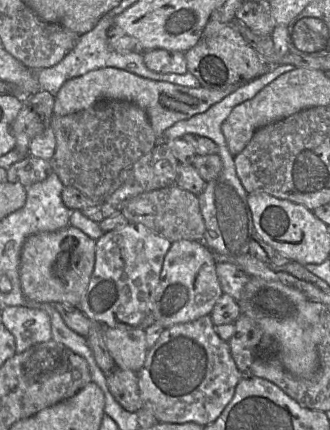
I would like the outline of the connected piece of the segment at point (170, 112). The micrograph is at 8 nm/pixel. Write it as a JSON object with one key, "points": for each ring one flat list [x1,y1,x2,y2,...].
{"points":[[107,67,90,71,67,80,54,98,53,115,64,116,87,109,99,100,123,100,135,103,147,114,155,135,163,140,166,129,178,121,187,120,207,111,237,90,242,84,233,84,224,89,189,88,165,81,154,81,122,69]]}

